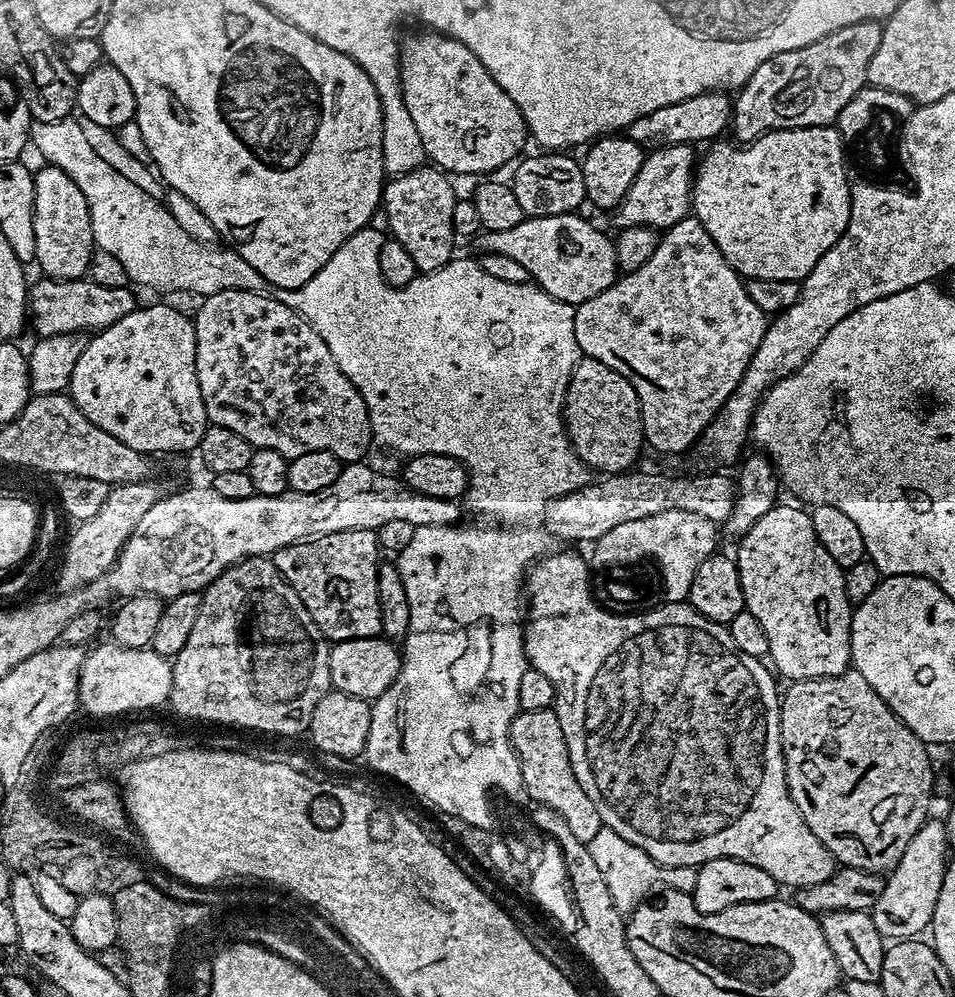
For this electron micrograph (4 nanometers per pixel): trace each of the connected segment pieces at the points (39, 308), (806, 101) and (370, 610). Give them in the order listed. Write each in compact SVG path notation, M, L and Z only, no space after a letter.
M40 278L35 285L31 285L28 294L27 315L30 317L30 328L36 331L37 337L54 336L60 334L74 334L82 332L85 334L95 334L101 328L109 328L118 318L126 318L138 306L138 300L132 293L131 287L111 288L110 286L98 286L98 282L81 278L78 280L53 280L51 278Z
M867 20L866 22L858 22L854 26L846 26L837 32L826 34L822 38L818 38L818 42L810 42L810 46L802 46L798 50L786 50L782 54L774 54L774 58L770 58L766 62L762 62L762 66L758 66L758 70L754 70L754 74L750 74L750 78L739 89L734 96L734 107L732 110L732 122L730 132L741 145L753 144L757 138L764 136L768 132L777 132L783 128L822 128L831 125L842 110L842 106L846 106L846 102L850 102L850 98L854 98L854 94L858 94L858 90L862 90L868 84L868 67L870 66L870 58L874 58L874 54L878 50L878 42L882 42L882 27L875 20Z
M346 530L325 536L314 536L310 540L300 541L299 544L279 548L272 553L270 559L272 565L279 570L280 577L298 594L310 618L314 618L314 622L329 641L335 642L381 635L376 552L378 553L378 541L375 531Z

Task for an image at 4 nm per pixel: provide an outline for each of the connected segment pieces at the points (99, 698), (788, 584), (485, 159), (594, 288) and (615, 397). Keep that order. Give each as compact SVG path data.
M111 642L99 644L85 655L81 666L79 707L83 711L92 716L124 716L127 712L144 714L147 708L169 703L172 695L172 660L169 657L155 652L152 646L123 648Z
M784 502L777 503L775 508L762 514L754 526L750 526L745 536L739 537L740 549L734 552L742 582L744 607L754 614L754 618L758 618L758 622L762 622L762 630L766 630L768 656L774 668L776 663L775 671L781 677L789 676L787 679L792 682L837 676L849 671L852 662L850 638L854 608L846 598L844 569L834 562L834 558L830 558L830 554L826 554L818 542L818 534L814 534L811 515L803 507L800 508L791 508Z
M420 30L417 36L409 40L407 37L401 43L400 85L406 110L410 110L410 118L414 118L414 126L418 129L418 138L422 138L425 157L445 173L457 172L460 176L475 178L499 173L496 171L508 163L511 165L525 151L524 143L529 143L528 123L522 118L518 106L514 106L514 98L510 98L510 94L494 82L490 70L478 62L474 50L454 38L443 36L441 32Z
M576 212L529 216L511 230L481 231L474 244L477 253L505 256L520 263L543 292L573 306L602 294L618 279L615 243Z
M581 359L580 363L572 371L570 386L566 390L564 399L564 426L568 430L568 440L572 449L578 454L578 458L589 469L600 471L600 474L615 474L626 472L633 467L636 455L640 452L640 444L645 443L644 428L640 425L640 403L638 394L622 374L610 370L597 360Z

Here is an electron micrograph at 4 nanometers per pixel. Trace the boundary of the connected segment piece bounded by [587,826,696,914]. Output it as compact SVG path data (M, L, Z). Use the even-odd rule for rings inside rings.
M602 826L587 846L598 870L602 870L602 875L606 877L606 886L610 886L614 906L622 914L631 913L632 909L638 907L645 897L655 893L661 886L689 894L694 890L695 868L661 868L658 862L654 862L654 858L647 856L638 846L626 842L622 834L614 834L614 830Z

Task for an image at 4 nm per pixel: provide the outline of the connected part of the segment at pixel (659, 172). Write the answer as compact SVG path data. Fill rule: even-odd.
M691 144L649 151L642 162L642 170L630 182L626 198L611 213L617 229L646 226L663 230L674 226L683 216L689 215L692 206L692 182L698 163L697 149Z

